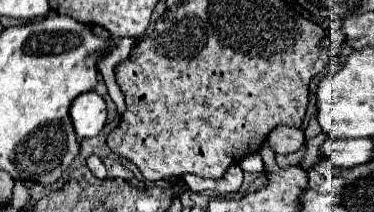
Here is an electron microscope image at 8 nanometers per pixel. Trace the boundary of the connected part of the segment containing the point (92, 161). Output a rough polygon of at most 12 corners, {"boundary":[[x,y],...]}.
{"boundary":[[96,155],[86,159],[86,165],[98,179],[108,173],[104,161]]}

